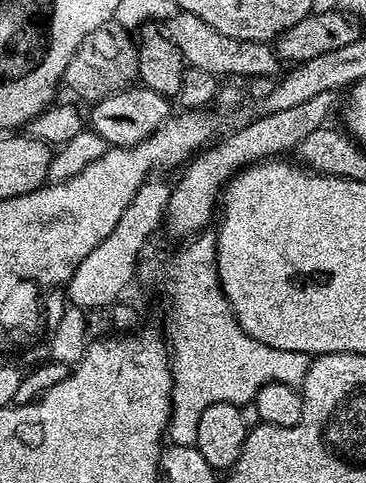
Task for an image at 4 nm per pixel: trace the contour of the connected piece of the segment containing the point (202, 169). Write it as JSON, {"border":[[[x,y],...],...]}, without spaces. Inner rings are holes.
{"border":[[[336,92],[317,94],[314,98],[309,98],[306,102],[293,106],[290,110],[278,110],[263,114],[264,116],[258,117],[257,120],[242,125],[233,136],[209,143],[183,169],[185,172],[181,174],[180,181],[171,185],[166,213],[167,227],[172,227],[180,236],[193,235],[192,237],[195,237],[200,234],[195,234],[195,232],[202,231],[211,222],[212,215],[214,215],[213,220],[217,215],[218,201],[232,177],[247,168],[249,164],[258,164],[269,158],[288,154],[284,152],[290,151],[291,148],[292,151],[299,149],[300,144],[307,136],[314,134],[314,130],[323,128],[329,123],[328,115],[331,114],[332,107],[336,104],[336,98],[338,98]]]}

